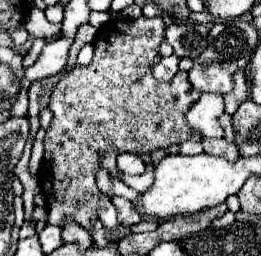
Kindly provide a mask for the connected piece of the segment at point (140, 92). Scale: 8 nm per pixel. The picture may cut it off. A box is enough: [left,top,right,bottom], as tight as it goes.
[38,17,200,235]

